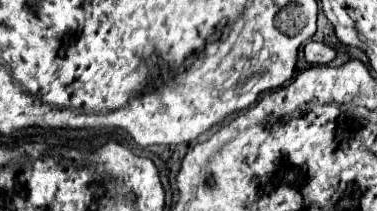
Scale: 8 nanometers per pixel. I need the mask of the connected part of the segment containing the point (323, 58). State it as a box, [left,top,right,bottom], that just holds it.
[304,42,336,66]

